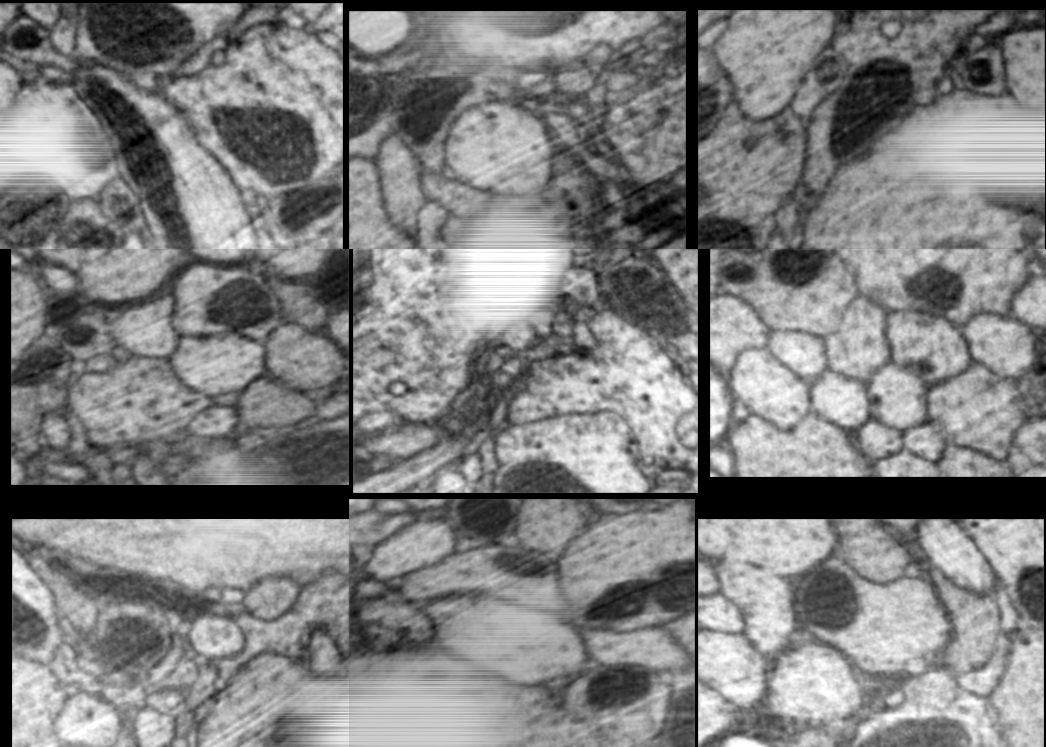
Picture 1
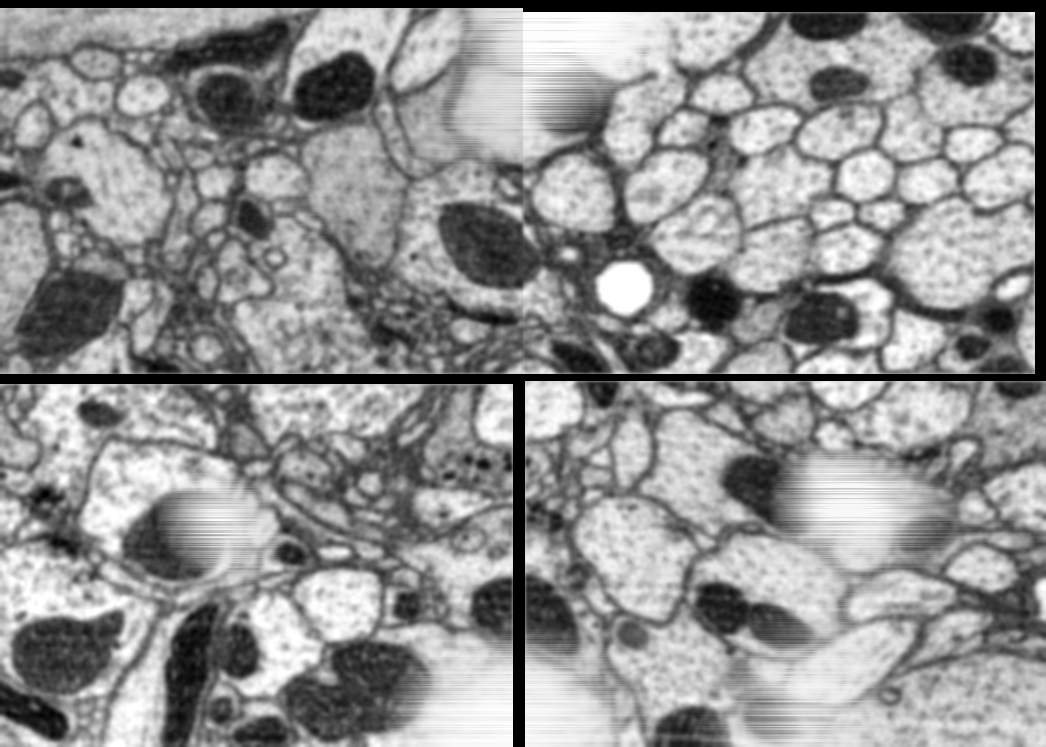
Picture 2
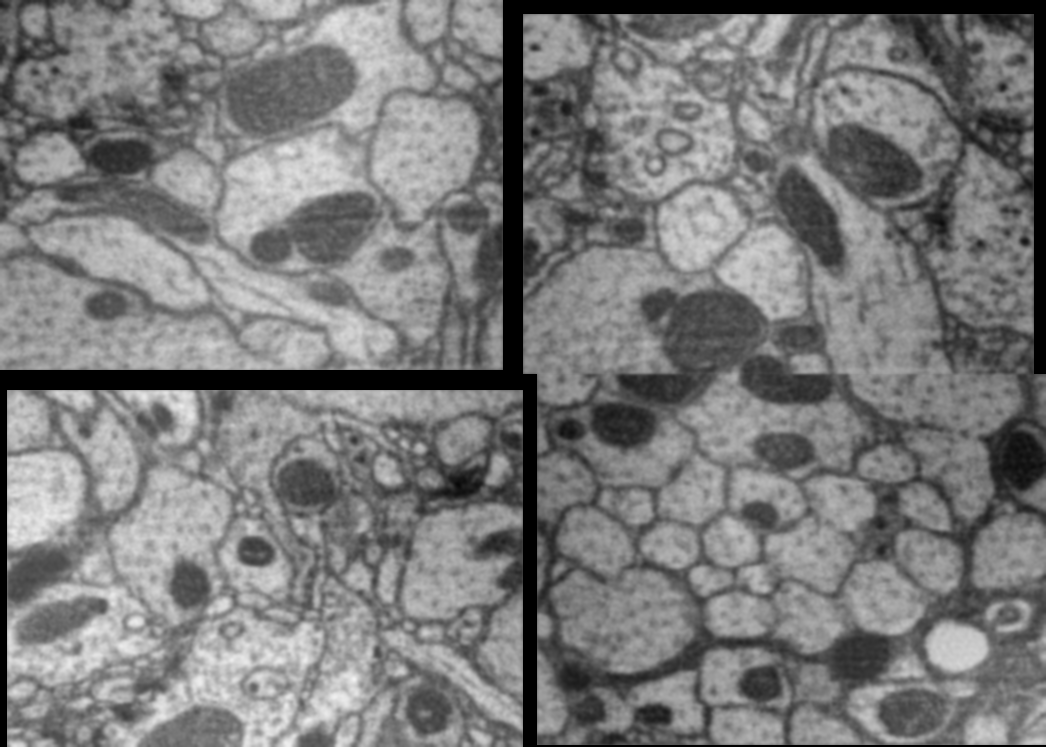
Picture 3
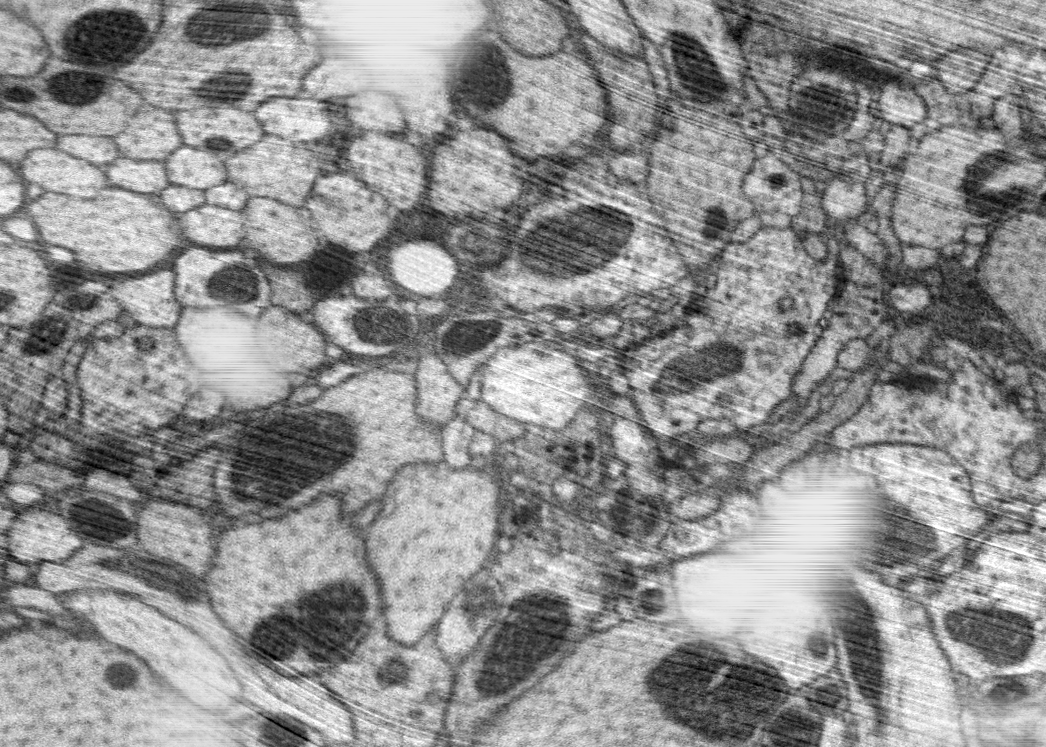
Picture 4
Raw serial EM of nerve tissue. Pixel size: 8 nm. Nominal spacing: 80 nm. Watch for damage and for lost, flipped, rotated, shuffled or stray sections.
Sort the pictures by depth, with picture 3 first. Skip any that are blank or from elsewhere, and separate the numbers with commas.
3, 4, 1, 2

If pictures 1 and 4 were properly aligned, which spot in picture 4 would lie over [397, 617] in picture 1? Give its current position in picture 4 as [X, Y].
[58, 606]

